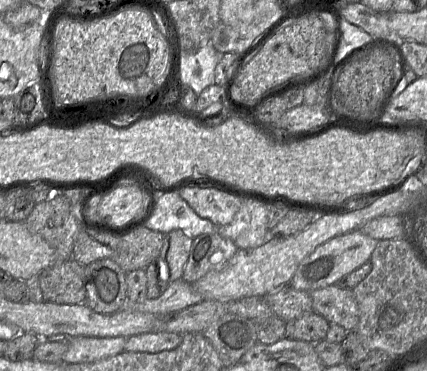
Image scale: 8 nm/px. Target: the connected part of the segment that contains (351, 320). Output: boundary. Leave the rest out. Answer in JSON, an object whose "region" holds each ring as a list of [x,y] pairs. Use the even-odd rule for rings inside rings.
{"region":[[[329,285],[310,292],[313,312],[323,316],[329,323],[336,323],[347,331],[357,330],[359,308],[353,289]]]}

